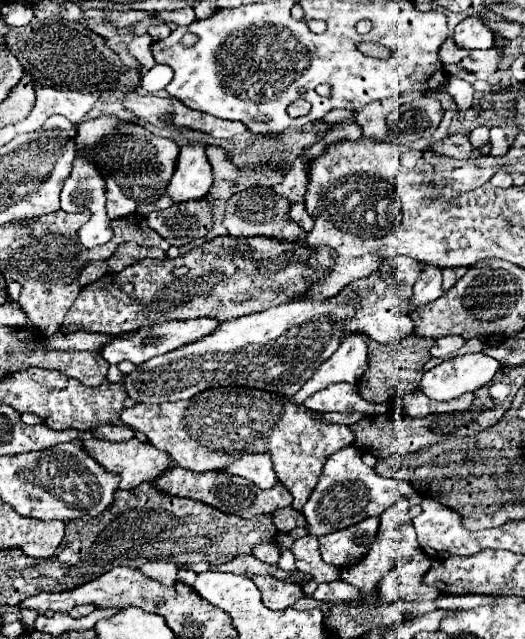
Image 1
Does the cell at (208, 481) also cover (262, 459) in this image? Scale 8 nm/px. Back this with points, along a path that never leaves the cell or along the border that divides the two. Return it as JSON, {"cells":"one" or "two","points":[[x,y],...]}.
{"cells":"two","points":[[226,470],[231,474],[250,480],[255,486],[263,490],[273,488],[278,481]]}

